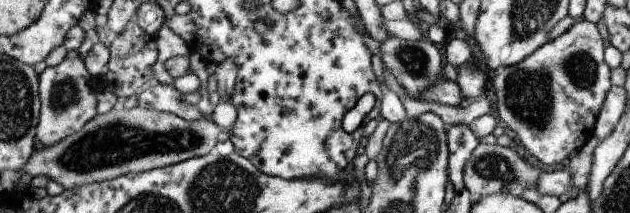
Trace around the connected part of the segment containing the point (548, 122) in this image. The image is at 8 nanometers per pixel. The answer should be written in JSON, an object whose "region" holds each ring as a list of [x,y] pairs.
{"region":[[[581,17],[523,61],[495,69],[488,91],[495,97],[497,119],[539,163],[547,167],[565,163],[592,137],[593,124],[611,87],[603,49],[595,24]]]}

